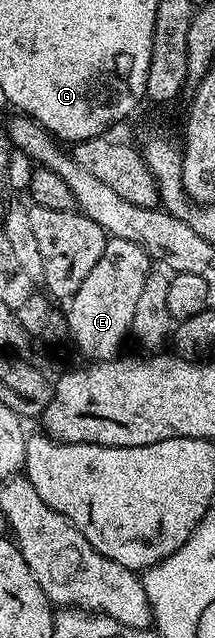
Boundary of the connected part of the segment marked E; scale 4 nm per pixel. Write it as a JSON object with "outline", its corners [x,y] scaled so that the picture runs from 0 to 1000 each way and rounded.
{"outline":[[[507,373],[479,389],[479,401],[460,401],[442,420],[405,431],[405,439],[367,445],[367,458],[316,469],[321,487],[293,497],[321,516],[316,528],[433,567],[512,567],[567,553],[563,541],[581,528],[605,528],[619,516],[628,483],[647,476],[647,462],[665,458],[665,445],[702,428],[702,401],[647,382],[609,382],[609,376]]]}

